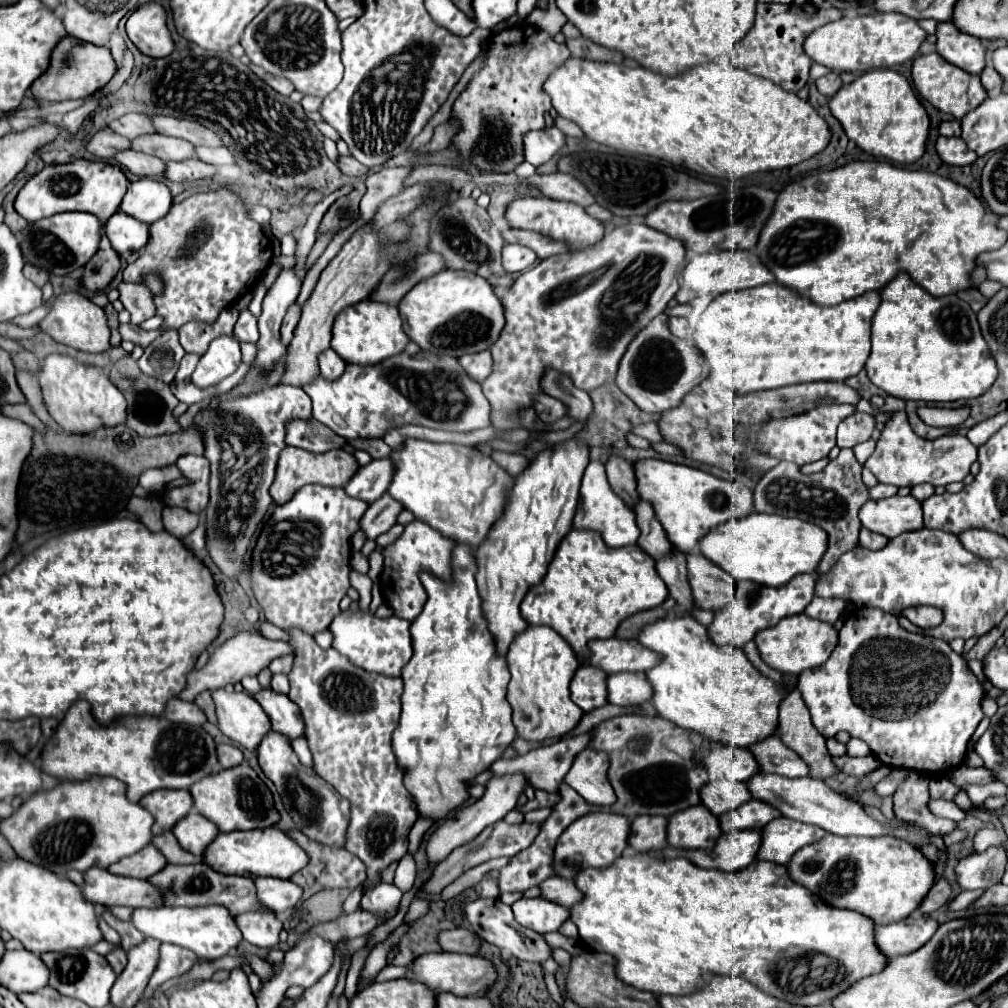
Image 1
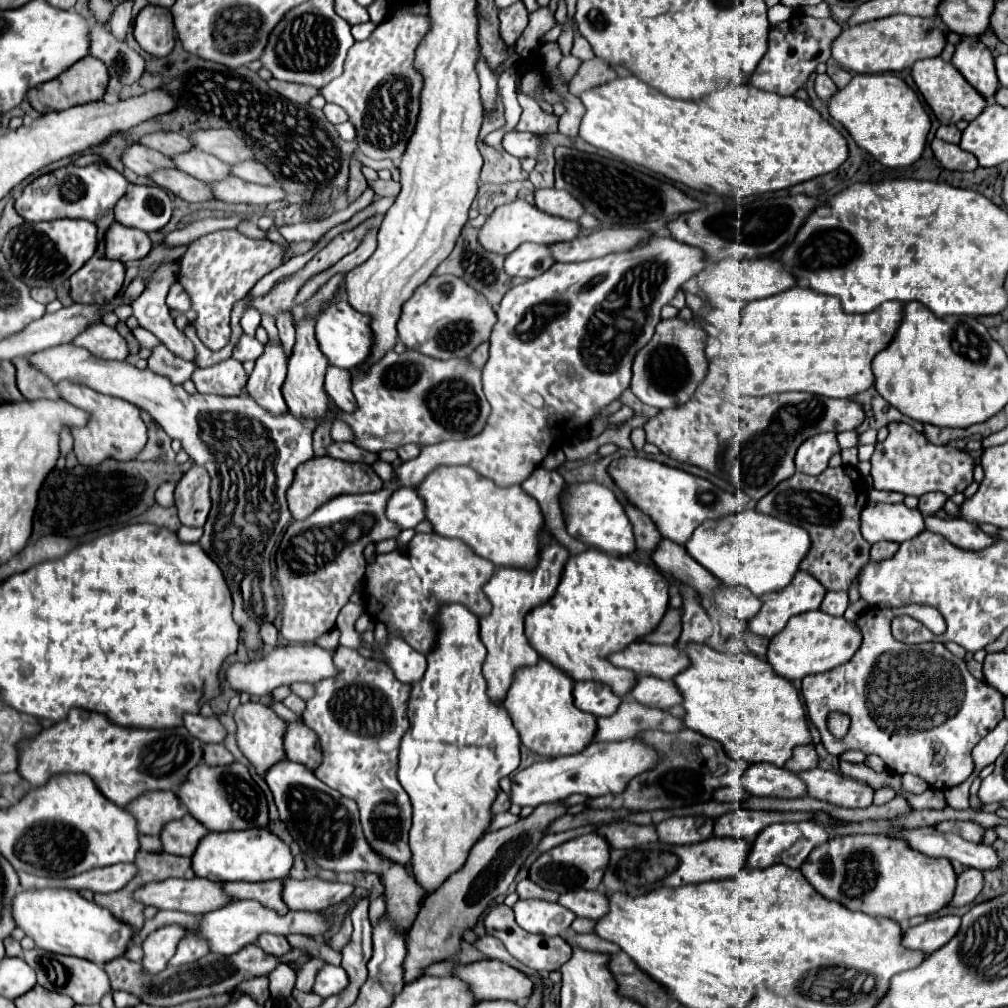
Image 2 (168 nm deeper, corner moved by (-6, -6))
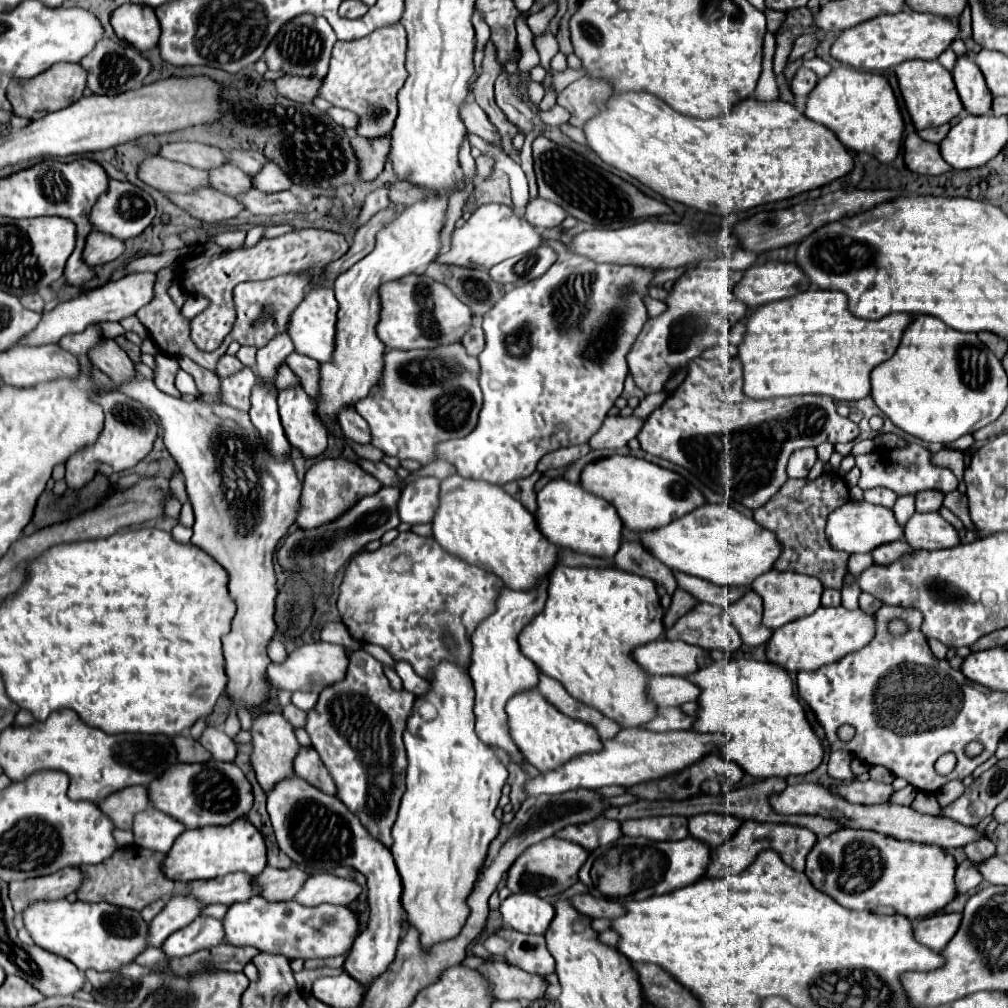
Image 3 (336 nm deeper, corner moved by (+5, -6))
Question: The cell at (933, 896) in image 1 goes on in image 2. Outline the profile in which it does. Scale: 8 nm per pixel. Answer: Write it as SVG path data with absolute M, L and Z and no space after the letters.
M966 869L958 875L958 885L950 907L964 907L976 899L982 889L982 873L978 869Z

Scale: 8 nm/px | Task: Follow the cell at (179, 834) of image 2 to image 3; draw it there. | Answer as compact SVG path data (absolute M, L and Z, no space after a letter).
M149 807L149 811L139 811L133 819L135 845L151 851L167 853L175 839L185 831L185 825L173 817Z

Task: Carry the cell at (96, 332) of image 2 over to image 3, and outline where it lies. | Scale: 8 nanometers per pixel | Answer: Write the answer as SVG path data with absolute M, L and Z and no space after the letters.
M105 339L101 347L95 347L89 353L89 359L95 367L101 367L101 371L117 385L139 377L139 373L135 371L135 363L113 339Z

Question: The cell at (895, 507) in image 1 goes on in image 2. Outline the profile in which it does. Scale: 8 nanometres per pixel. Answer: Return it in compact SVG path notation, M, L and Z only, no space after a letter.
M870 503L862 511L862 535L868 543L878 541L908 541L920 535L924 527L924 517L918 509L910 509L904 503Z

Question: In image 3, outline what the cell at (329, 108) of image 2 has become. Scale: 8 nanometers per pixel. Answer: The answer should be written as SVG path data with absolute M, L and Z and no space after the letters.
M333 107L333 109L329 111L329 115L331 115L339 125L343 125L343 127L357 129L357 125L359 125L357 115L355 115L355 113L351 113L351 111L347 111L347 109L337 109L337 107Z

